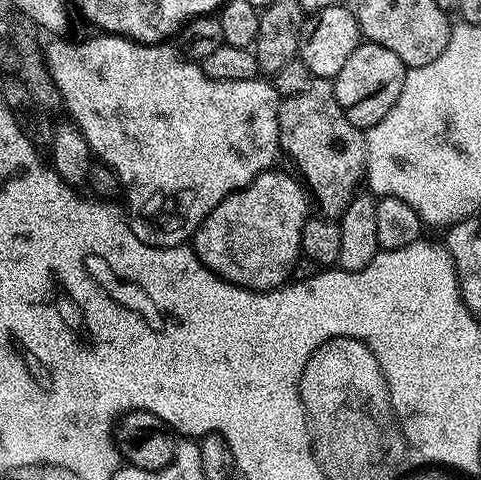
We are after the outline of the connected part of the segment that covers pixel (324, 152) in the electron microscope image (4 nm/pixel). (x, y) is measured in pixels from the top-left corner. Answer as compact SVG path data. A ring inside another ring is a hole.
M311 80L308 91L281 98L277 115L281 152L285 156L287 153L291 163L298 168L297 176L304 182L309 200L318 204L317 212L321 216L327 219L341 218L342 212L349 207L352 199L358 196L366 180L366 134L352 123L348 123L348 115L342 110L334 94L333 80Z

